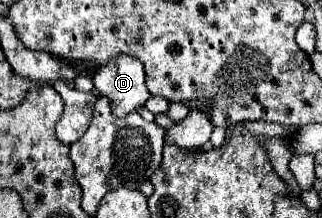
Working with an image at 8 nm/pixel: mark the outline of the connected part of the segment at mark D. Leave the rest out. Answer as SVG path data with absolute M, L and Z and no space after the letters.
M116 57L112 65L104 65L104 69L98 69L92 77L96 91L110 101L114 117L126 117L128 113L134 113L138 107L142 107L150 93L144 85L144 67L134 57Z

